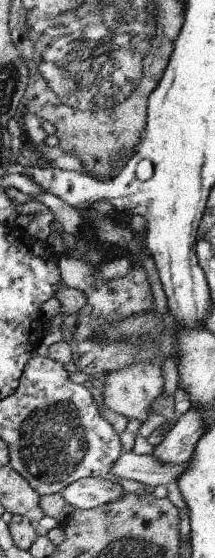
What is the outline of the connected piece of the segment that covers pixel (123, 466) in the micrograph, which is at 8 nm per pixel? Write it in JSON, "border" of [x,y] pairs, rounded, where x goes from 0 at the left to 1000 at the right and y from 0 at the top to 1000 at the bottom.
{"border":[[[614,808],[567,812],[521,833],[516,848],[577,858],[614,858],[716,875],[735,869],[805,866],[860,848],[870,830],[758,830],[707,815],[637,817]]]}

